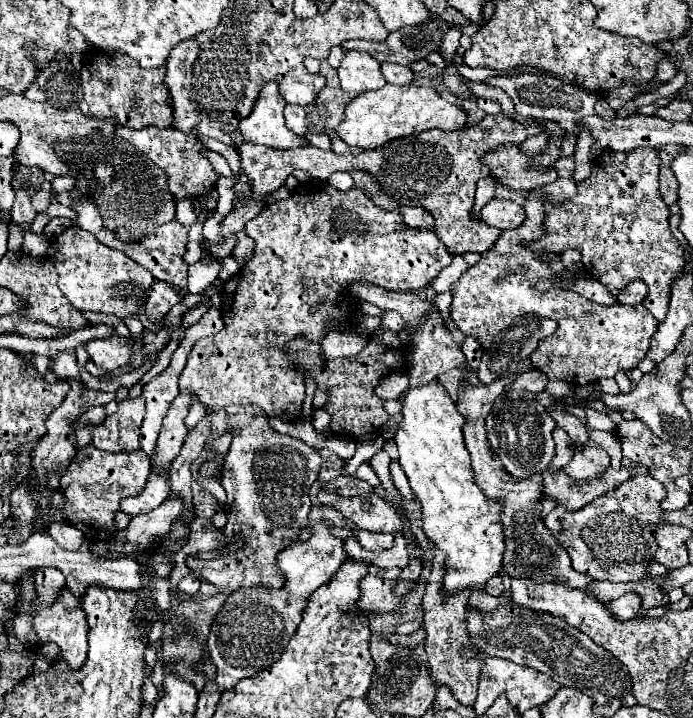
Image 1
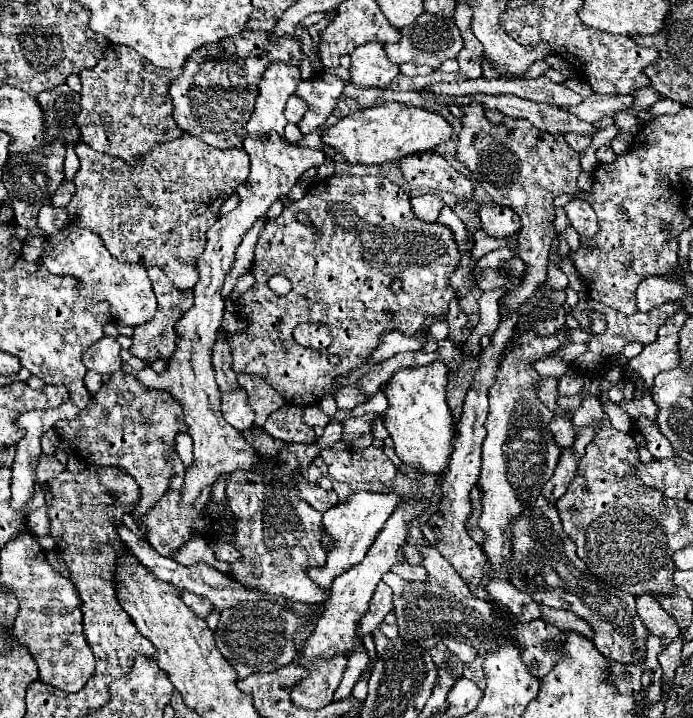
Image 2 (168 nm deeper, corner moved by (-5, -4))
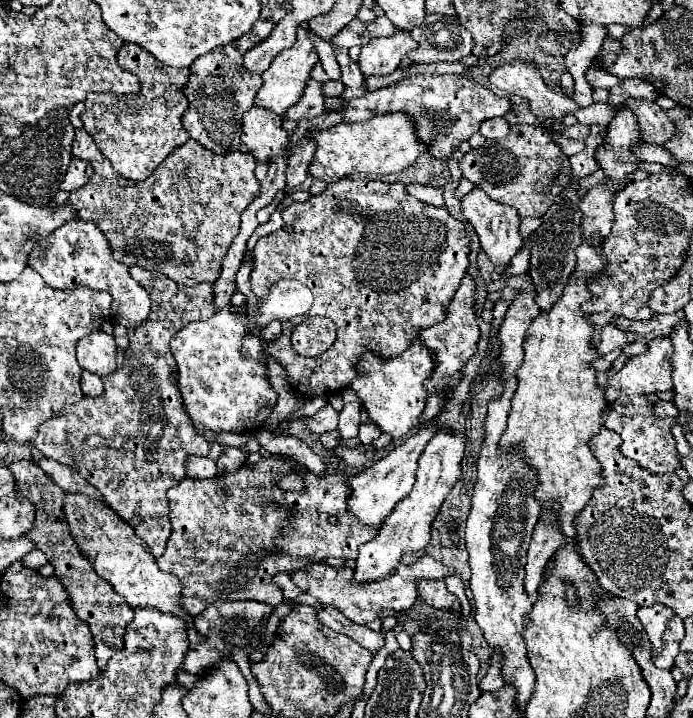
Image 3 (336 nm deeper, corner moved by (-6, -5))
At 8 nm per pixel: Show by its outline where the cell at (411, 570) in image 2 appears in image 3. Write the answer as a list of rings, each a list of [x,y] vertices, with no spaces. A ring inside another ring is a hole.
[[[419,581],[419,591],[421,591],[421,599],[435,609],[445,609],[451,613],[459,613],[461,609],[459,599],[447,591],[443,581]]]

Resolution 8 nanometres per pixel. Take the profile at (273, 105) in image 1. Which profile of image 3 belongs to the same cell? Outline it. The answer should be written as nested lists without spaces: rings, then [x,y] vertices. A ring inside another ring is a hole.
[[[299,29],[295,45],[291,49],[287,49],[287,51],[281,51],[273,59],[271,67],[261,75],[263,77],[263,87],[259,89],[259,93],[255,97],[255,105],[257,107],[265,107],[265,109],[273,109],[279,117],[283,117],[285,111],[301,99],[303,87],[305,87],[305,83],[309,79],[309,71],[313,69],[313,65],[317,61],[319,61],[319,57],[317,57],[313,41],[309,39],[309,35],[307,35],[305,29]]]

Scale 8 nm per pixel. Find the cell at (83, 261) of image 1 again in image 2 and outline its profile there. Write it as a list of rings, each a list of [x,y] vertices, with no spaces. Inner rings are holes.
[[[64,226],[58,234],[44,240],[42,264],[60,276],[74,276],[78,280],[78,294],[84,298],[106,300],[110,304],[110,314],[114,322],[122,326],[140,326],[148,322],[156,312],[156,298],[152,292],[152,282],[142,264],[118,262],[106,250],[102,238],[86,228]]]

